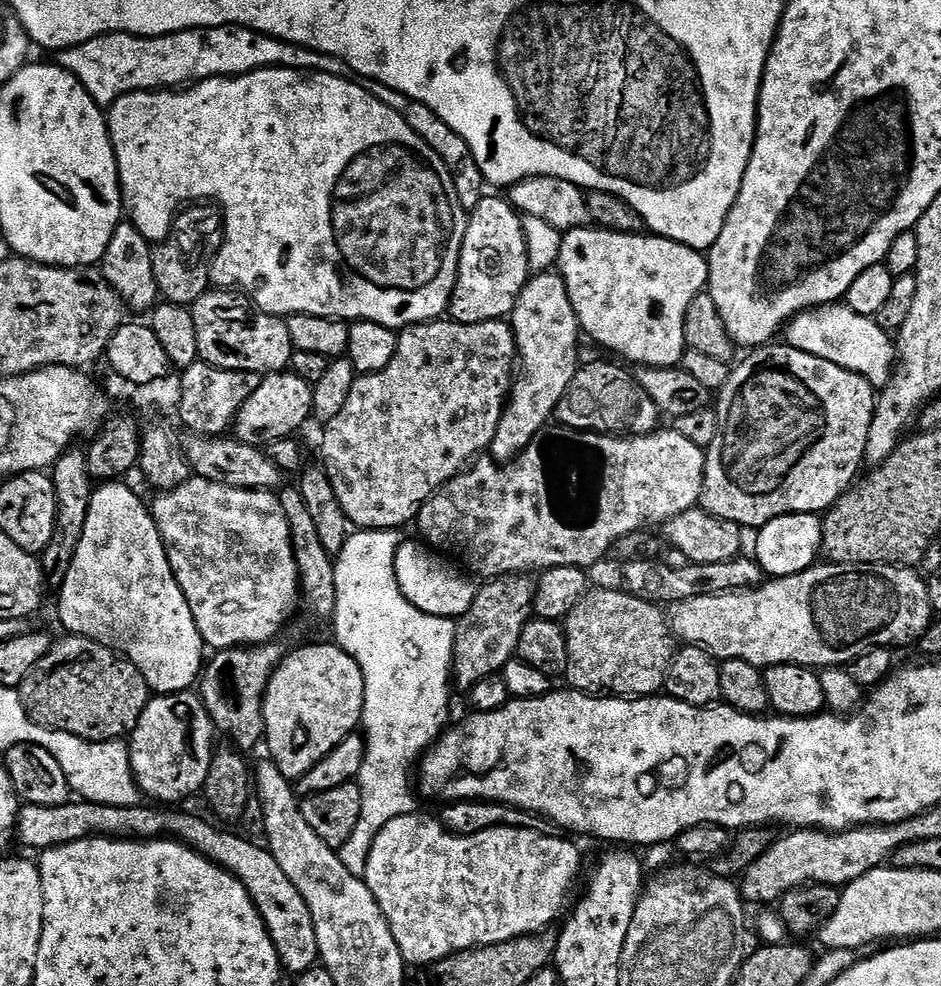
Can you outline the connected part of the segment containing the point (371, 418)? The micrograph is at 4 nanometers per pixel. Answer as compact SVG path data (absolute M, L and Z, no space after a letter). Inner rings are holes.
M451 318L427 320L425 324L411 324L398 335L398 350L394 350L394 358L390 358L390 366L381 372L370 372L357 375L350 390L346 406L342 407L338 416L323 429L324 445L320 452L324 455L322 468L327 472L338 502L345 512L349 525L360 530L370 528L403 529L403 524L411 525L420 514L420 508L431 496L436 495L448 481L463 472L481 454L487 453L492 446L492 439L498 430L498 422L504 413L504 405L508 402L508 394L514 383L514 369L518 364L516 339L512 333L511 323L504 320L491 320L477 324L463 324Z

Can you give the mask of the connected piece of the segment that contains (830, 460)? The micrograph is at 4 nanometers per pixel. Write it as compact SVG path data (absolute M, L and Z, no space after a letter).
M769 342L749 351L747 355L748 357L740 365L737 366L736 364L731 369L729 380L724 388L719 390L718 399L714 404L719 424L719 436L706 448L704 485L702 486L699 507L718 518L739 524L741 529L744 530L749 530L748 528L758 530L766 522L791 512L827 513L828 509L852 487L854 481L861 475L860 464L865 463L866 438L870 434L870 422L874 418L874 410L878 399L877 389L873 388L870 381L862 378L858 373L846 370L834 362L826 362L826 358L806 354L806 350L798 350L787 342Z

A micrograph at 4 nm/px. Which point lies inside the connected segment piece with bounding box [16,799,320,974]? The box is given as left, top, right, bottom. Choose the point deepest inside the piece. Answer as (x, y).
(287, 919)

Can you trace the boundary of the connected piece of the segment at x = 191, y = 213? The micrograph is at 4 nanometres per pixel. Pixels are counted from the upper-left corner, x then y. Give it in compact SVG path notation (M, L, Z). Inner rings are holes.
M188 206L182 214L177 215L171 232L165 240L159 241L152 249L152 261L154 262L154 278L158 282L160 296L167 303L191 306L196 300L202 298L204 292L209 291L212 284L212 264L216 261L216 255L220 253L220 247L224 244L224 217L218 214L212 206Z

